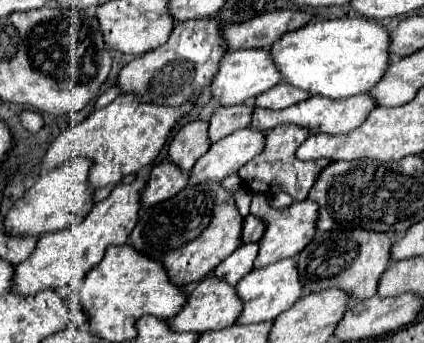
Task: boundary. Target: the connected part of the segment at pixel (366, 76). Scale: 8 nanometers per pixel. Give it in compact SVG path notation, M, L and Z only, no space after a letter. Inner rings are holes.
M368 17L312 21L284 35L272 45L272 57L284 75L284 83L306 89L312 95L344 99L368 93L390 67L390 33Z

